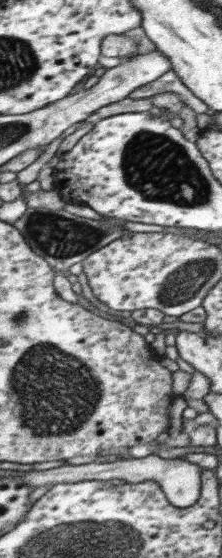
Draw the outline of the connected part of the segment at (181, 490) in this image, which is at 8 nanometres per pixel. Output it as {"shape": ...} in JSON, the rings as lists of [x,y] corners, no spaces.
{"shape":[[[150,455],[141,459],[123,457],[113,460],[113,462],[94,461],[91,462],[91,464],[81,464],[81,466],[64,465],[53,468],[53,470],[43,470],[42,472],[34,471],[17,478],[22,478],[22,480],[25,480],[28,484],[30,484],[30,486],[32,486],[32,488],[34,488],[34,490],[37,487],[42,487],[43,485],[51,485],[53,487],[61,483],[73,484],[87,480],[107,481],[111,479],[121,479],[128,484],[137,484],[139,482],[146,482],[147,480],[155,480],[160,485],[161,491],[165,494],[165,497],[167,497],[167,500],[172,504],[172,506],[175,506],[176,508],[188,508],[189,506],[193,506],[193,504],[199,500],[202,488],[200,478],[200,473],[202,470],[203,468],[196,466],[195,464],[191,464],[191,462],[187,462],[187,460],[164,460],[159,456]]]}

